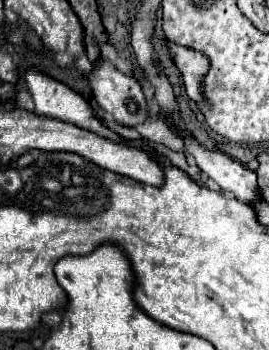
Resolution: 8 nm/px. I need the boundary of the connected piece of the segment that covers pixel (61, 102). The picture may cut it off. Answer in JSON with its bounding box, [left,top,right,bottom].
[26,69,122,141]

